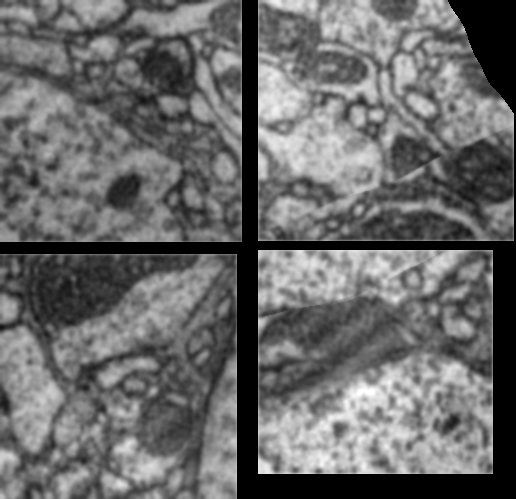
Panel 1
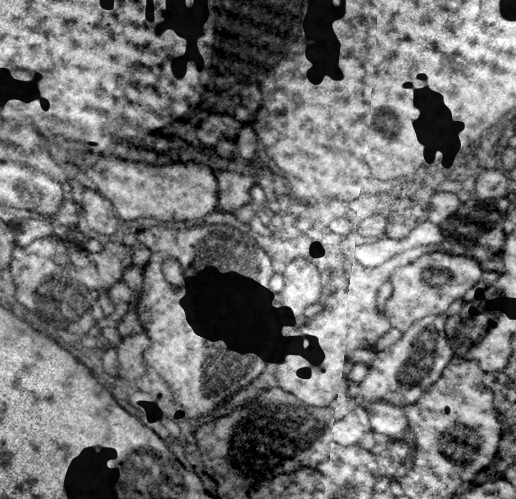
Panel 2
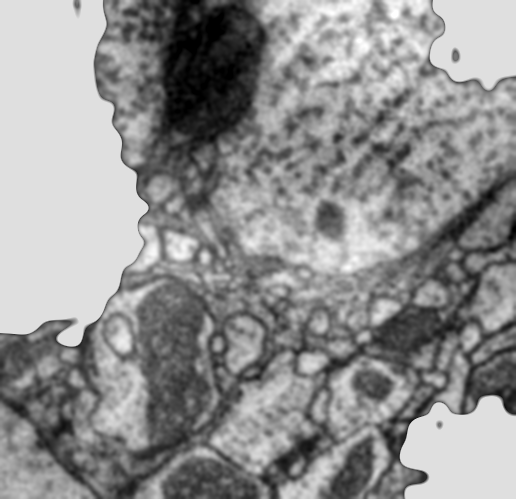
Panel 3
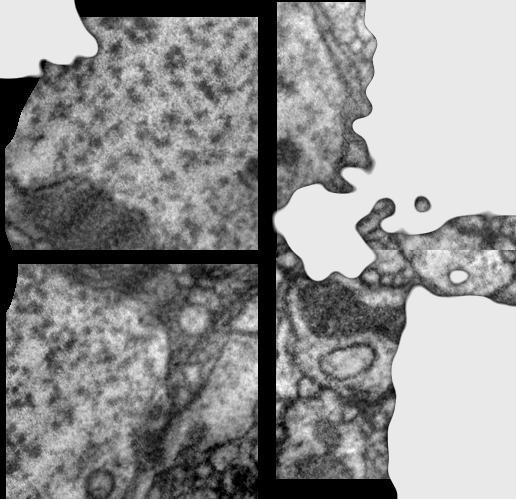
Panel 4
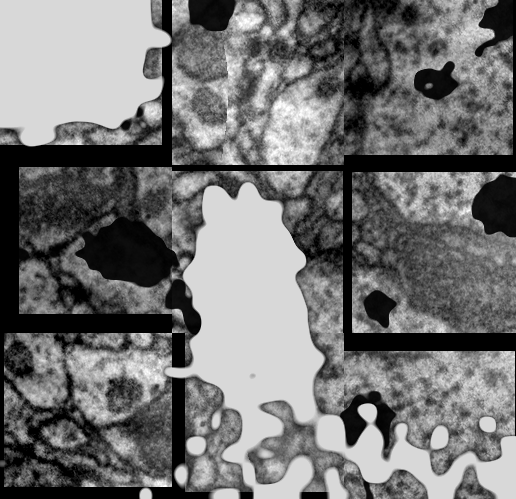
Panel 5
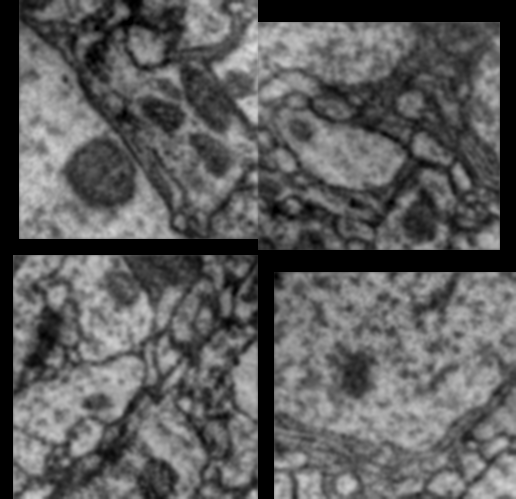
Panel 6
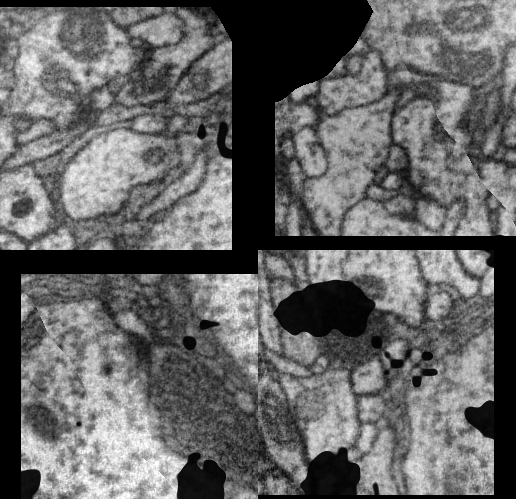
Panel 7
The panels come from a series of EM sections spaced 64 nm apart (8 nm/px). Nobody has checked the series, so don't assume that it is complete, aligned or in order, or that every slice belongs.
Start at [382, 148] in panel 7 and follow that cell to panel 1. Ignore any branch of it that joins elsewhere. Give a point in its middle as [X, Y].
[333, 68]

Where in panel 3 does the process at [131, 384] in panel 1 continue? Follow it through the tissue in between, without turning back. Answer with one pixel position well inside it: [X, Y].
[72, 355]

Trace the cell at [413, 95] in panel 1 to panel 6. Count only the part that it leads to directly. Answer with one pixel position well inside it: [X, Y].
[30, 455]

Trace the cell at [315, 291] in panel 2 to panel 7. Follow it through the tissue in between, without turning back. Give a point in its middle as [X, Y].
[504, 194]

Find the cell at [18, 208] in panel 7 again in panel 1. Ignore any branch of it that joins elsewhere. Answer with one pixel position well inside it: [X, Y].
[126, 282]

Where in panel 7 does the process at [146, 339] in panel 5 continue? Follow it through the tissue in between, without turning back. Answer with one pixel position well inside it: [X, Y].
[430, 214]

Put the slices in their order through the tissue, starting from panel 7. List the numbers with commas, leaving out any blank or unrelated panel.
7, 6, 5, 4, 3, 2, 1

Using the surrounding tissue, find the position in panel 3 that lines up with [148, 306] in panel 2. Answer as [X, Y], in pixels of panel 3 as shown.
[90, 365]

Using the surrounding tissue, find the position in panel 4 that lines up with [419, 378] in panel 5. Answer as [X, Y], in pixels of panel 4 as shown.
[133, 154]

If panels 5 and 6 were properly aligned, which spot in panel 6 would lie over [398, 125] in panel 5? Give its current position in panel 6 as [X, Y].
[341, 56]

